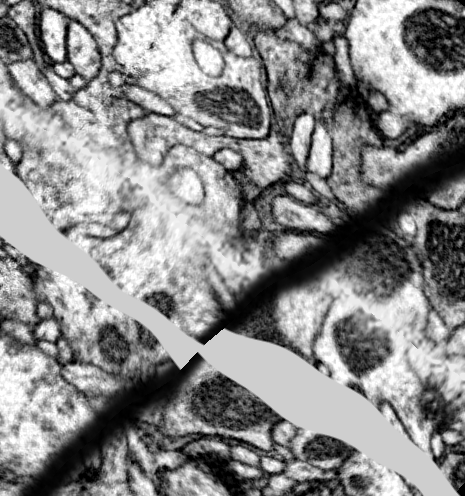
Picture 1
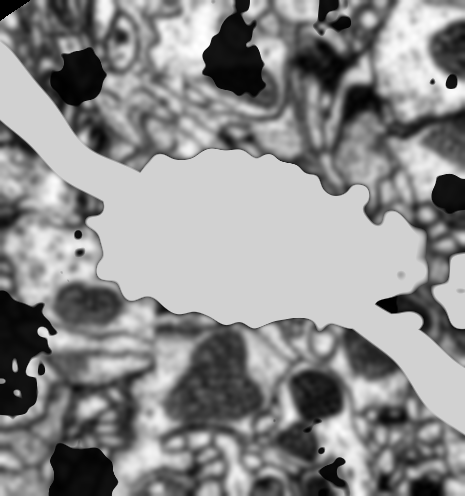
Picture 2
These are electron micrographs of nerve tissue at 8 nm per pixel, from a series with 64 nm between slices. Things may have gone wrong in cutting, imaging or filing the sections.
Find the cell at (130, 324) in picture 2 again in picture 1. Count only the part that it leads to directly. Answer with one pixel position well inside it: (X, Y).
(139, 288)

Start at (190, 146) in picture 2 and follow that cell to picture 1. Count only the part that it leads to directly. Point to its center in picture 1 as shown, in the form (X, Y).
(186, 181)

